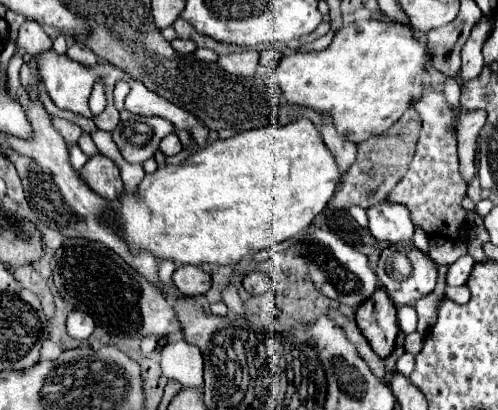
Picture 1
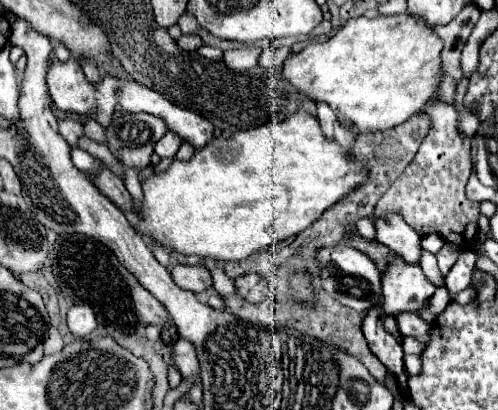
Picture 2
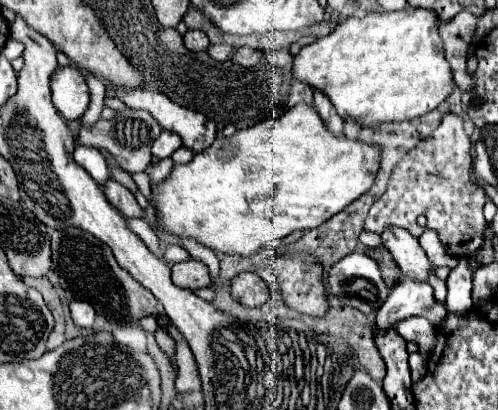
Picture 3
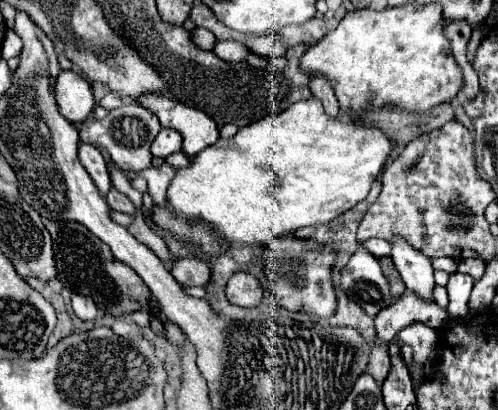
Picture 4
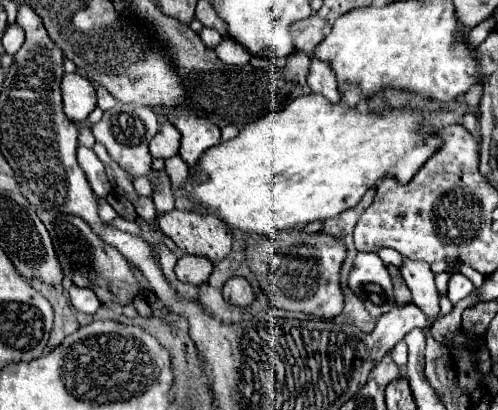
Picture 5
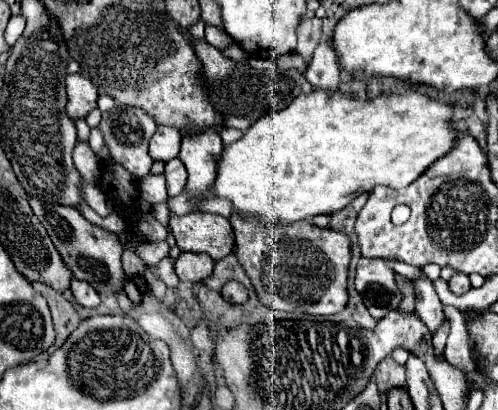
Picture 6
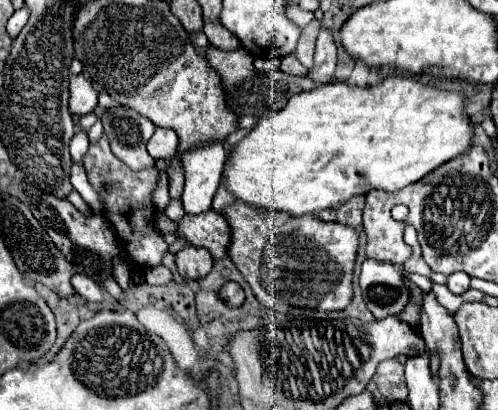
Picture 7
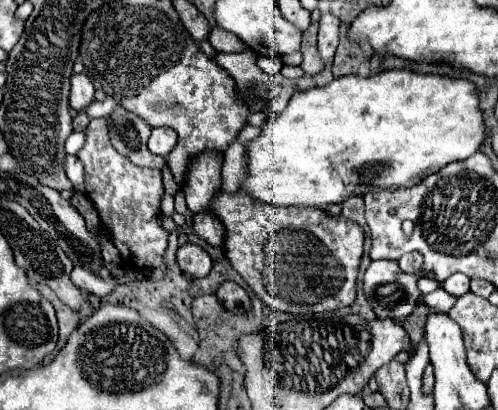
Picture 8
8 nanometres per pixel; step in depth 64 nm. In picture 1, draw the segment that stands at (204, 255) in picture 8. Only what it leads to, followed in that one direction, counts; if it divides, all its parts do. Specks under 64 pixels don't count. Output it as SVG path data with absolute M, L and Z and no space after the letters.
M178 266L172 276L176 288L188 296L206 294L210 290L210 274L198 266Z

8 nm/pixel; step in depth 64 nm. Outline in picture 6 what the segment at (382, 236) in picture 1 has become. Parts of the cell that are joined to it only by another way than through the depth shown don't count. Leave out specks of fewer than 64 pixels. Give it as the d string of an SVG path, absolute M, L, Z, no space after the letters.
M422 274L420 280L414 282L416 290L416 312L420 312L420 320L426 324L428 332L434 336L436 330L446 322L444 316L444 306L432 286L432 282Z

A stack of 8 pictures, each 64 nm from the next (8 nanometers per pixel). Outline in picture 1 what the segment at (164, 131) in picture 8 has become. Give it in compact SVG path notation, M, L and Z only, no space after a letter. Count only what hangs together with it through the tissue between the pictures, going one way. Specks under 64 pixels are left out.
M170 132L170 134L160 142L160 152L162 152L164 156L174 156L174 154L178 154L180 150L182 150L182 144L180 144L176 132Z

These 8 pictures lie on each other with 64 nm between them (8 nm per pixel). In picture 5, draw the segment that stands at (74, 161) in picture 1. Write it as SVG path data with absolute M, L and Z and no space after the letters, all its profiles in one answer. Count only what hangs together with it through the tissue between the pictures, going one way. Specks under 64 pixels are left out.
M78 146L78 154L76 156L78 156L78 164L84 170L84 174L88 178L88 184L94 190L94 194L98 198L106 198L108 192L110 192L110 182L106 178L104 164L98 160L94 150L86 148L86 146Z

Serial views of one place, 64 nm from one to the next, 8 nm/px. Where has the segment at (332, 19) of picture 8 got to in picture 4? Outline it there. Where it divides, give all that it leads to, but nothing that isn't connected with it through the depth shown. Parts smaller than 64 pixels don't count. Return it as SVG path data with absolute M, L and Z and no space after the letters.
M312 76L310 78L310 90L316 98L322 100L324 104L324 110L330 114L330 116L338 116L340 108L338 108L338 100L334 96L334 90L332 90L332 84L328 84L328 80L324 76Z

